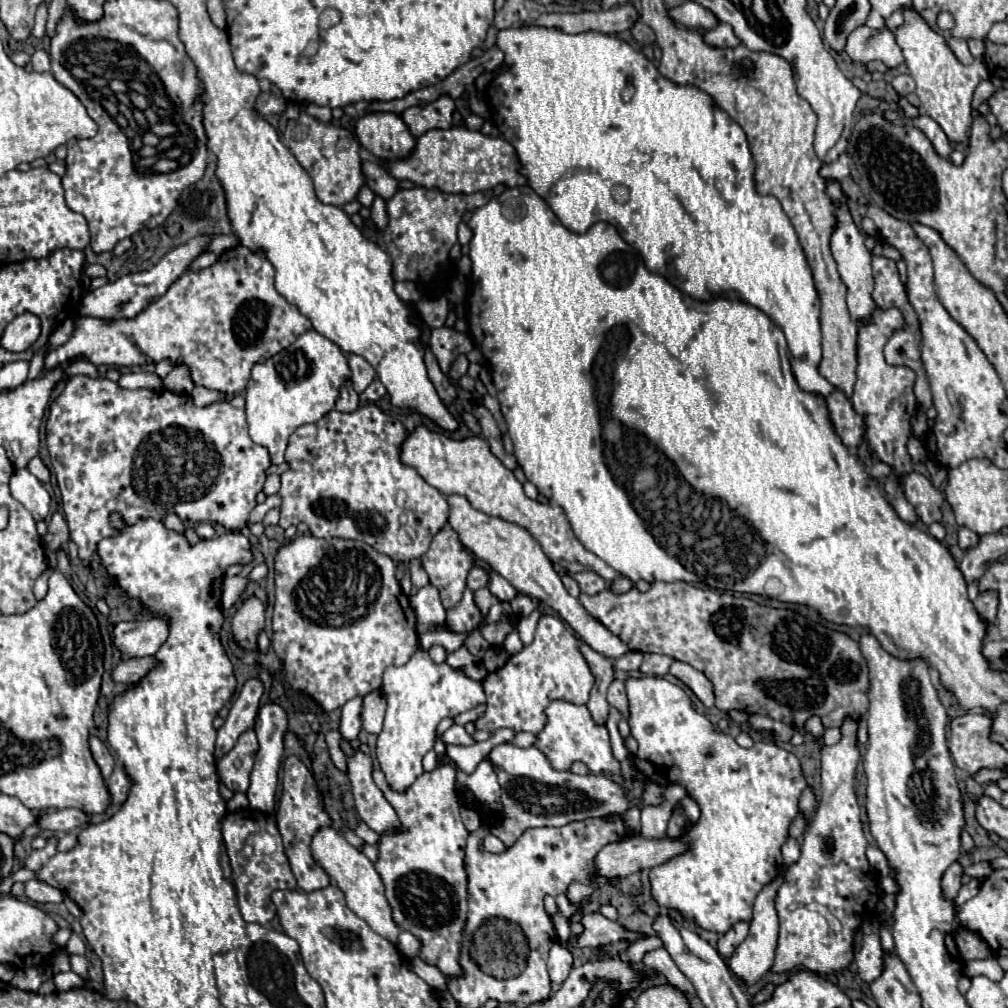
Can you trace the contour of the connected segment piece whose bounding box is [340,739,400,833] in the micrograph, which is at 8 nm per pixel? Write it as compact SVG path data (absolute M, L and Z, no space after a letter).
M342 739L340 749L346 755L348 777L352 783L352 795L360 819L376 833L398 827L400 821L396 811L372 781L372 759L362 751L354 751L348 739Z

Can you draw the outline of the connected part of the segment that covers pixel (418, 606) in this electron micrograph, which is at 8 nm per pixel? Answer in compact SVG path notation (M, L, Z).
M428 583L414 597L410 597L410 605L414 607L418 617L418 633L424 633L434 625L446 621L446 609L442 607L440 595L436 587L432 587L432 583Z

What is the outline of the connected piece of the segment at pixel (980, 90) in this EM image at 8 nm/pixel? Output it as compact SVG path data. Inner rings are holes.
M982 81L982 83L976 87L976 91L974 91L972 107L974 107L974 109L978 109L978 107L980 107L980 103L982 103L982 101L986 101L994 91L996 91L996 87L994 87L990 81Z

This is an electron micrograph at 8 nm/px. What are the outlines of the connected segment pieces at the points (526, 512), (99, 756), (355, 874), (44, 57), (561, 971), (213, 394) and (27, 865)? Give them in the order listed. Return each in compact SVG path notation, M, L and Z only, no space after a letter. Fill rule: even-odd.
M420 425L406 435L400 447L400 461L414 467L418 475L440 493L464 495L478 511L524 527L540 543L546 557L560 569L578 573L590 567L596 573L600 571L602 577L606 577L604 571L608 569L608 565L600 557L584 549L584 545L574 537L562 507L552 507L528 499L524 495L522 483L514 477L514 473L508 467L504 467L504 463L500 463L496 455L492 455L486 439L476 435L466 439L452 439L444 433L436 433Z
M90 737L90 751L92 751L92 755L94 755L96 765L98 765L100 771L102 771L102 777L108 779L110 773L112 773L112 769L114 769L114 759L112 759L108 747L106 747L98 737Z
M320 827L316 831L316 835L312 837L310 849L312 849L314 861L328 873L330 879L336 881L336 885L346 895L346 905L358 917L362 917L378 935L382 935L390 943L396 943L396 939L400 935L400 929L392 921L392 909L390 909L390 905L384 897L384 885L382 885L372 861L362 851L352 847L334 827Z
M38 49L32 55L32 67L34 67L34 71L50 71L50 57L48 57L48 53Z
M554 943L550 949L550 957L548 957L548 973L550 973L552 983L562 985L570 971L572 971L570 951L566 947L562 947L560 943Z
M196 385L194 389L192 389L192 399L194 399L194 403L198 405L198 407L204 407L204 405L212 405L212 403L216 403L216 401L222 401L224 399L224 395L220 393L220 391L214 391L214 389L206 389L206 387L200 387L200 385Z
M50 837L48 839L48 845L42 849L42 851L32 851L26 859L24 859L24 869L40 869L52 855L56 853L56 837Z

